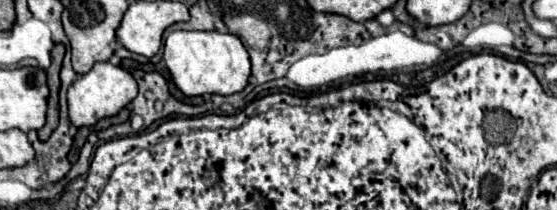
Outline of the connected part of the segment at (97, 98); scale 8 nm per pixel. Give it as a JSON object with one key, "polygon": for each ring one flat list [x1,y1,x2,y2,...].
{"polygon":[[97,62,87,74,79,76,67,92,69,98,69,120,75,128,93,126,97,120,119,114,133,98,137,96,137,82,135,78,111,62]]}

